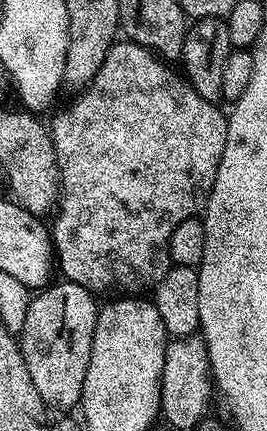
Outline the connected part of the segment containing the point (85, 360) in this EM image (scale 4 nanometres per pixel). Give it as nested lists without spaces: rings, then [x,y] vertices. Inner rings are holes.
[[[66,280],[57,282],[40,289],[28,301],[25,322],[23,329],[18,331],[17,341],[25,368],[29,368],[29,376],[44,404],[52,411],[71,412],[74,406],[76,409],[80,405],[83,396],[99,306],[96,295],[81,288],[81,284]]]

